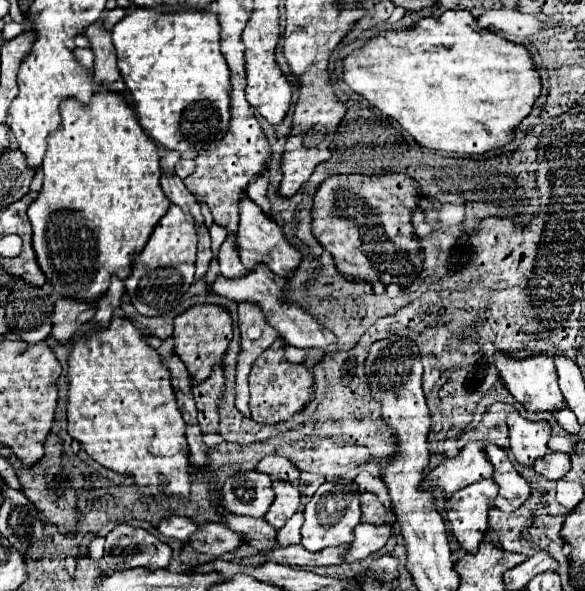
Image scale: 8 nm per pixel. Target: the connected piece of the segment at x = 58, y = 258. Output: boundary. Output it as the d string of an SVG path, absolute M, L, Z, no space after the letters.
M98 86L86 106L76 98L64 98L60 114L62 126L50 134L48 152L42 162L42 190L28 208L34 232L32 242L38 264L52 284L54 294L94 302L108 290L112 274L120 280L130 274L134 254L144 248L154 226L168 212L170 200L160 188L158 146L140 128L134 108L120 92L108 92L104 86Z

